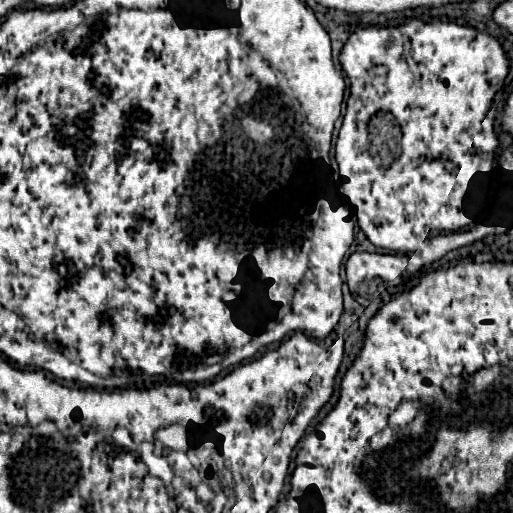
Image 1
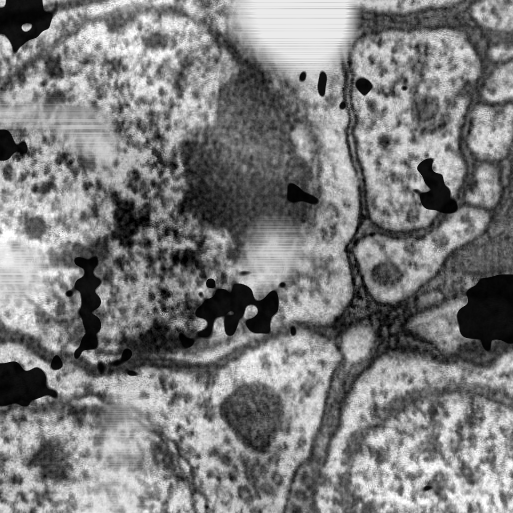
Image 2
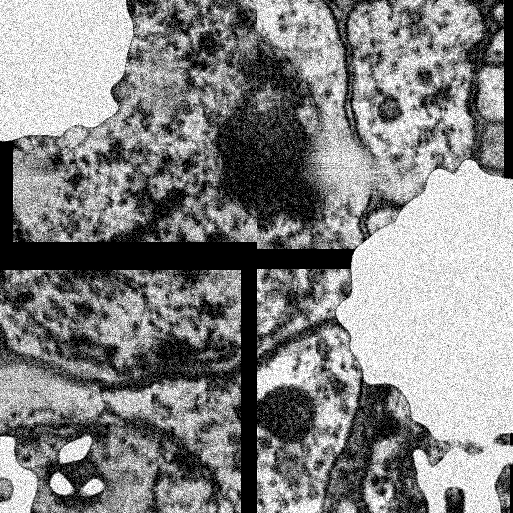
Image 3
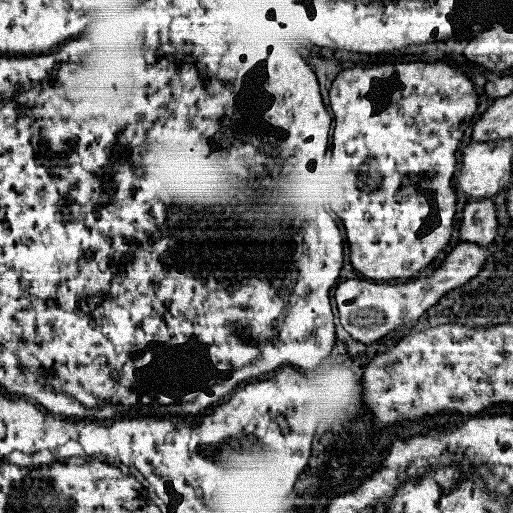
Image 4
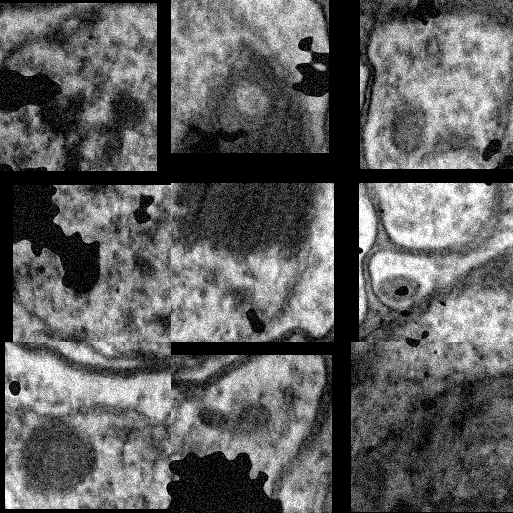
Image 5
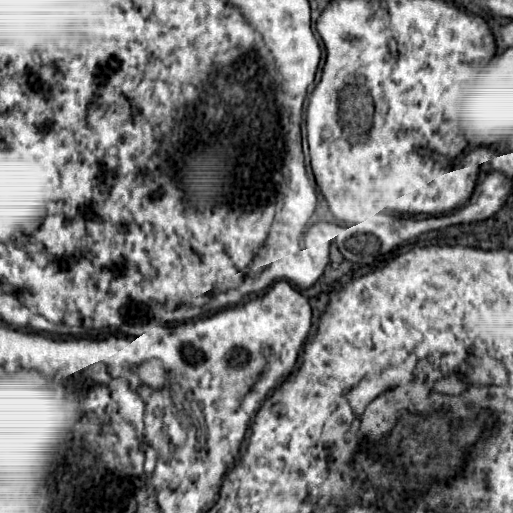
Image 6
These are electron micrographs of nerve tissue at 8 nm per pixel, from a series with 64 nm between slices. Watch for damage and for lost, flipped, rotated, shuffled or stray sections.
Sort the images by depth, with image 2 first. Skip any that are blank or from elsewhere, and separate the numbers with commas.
2, 3, 4, 5, 1, 6

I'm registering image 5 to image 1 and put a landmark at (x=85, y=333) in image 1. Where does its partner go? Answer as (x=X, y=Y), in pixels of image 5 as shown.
(x=105, y=335)

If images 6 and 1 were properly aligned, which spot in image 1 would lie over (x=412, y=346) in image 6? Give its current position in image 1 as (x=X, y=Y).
(x=446, y=364)

